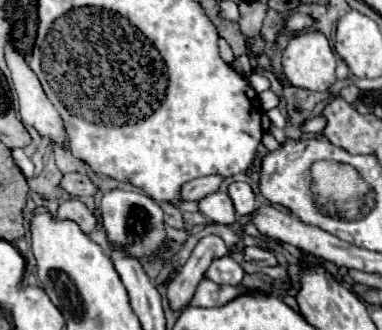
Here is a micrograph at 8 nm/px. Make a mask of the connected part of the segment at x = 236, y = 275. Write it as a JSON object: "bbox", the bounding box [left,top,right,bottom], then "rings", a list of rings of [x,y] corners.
{"bbox":[206,257,246,285],"rings":[[[222,257],[222,259],[212,261],[210,269],[206,271],[206,277],[218,285],[240,285],[244,275],[246,271],[232,257]]]}

